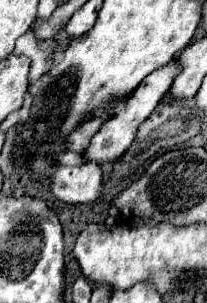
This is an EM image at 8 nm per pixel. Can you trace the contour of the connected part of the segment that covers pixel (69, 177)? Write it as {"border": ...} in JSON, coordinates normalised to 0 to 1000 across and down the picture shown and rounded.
{"border":[[[473,541],[271,548],[242,620],[280,660],[329,673],[464,667],[493,647],[493,561]]]}

